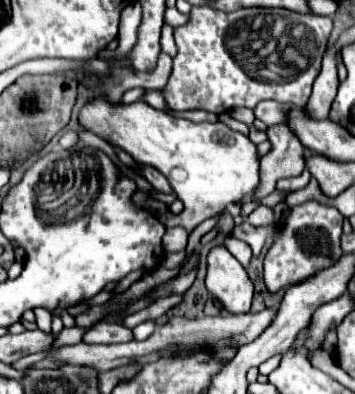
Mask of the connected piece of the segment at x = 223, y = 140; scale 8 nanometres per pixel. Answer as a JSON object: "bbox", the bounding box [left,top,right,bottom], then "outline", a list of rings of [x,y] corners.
{"bbox":[81,102,261,230],"outline":[[[89,102],[81,108],[81,124],[97,136],[121,146],[133,160],[157,168],[171,184],[173,192],[184,204],[181,214],[166,212],[159,220],[166,228],[183,226],[194,230],[207,218],[217,218],[231,204],[251,200],[261,186],[257,146],[243,134],[231,130],[223,122],[191,122],[173,118],[163,110],[155,110],[145,102],[129,106],[105,106],[105,102]]]}

